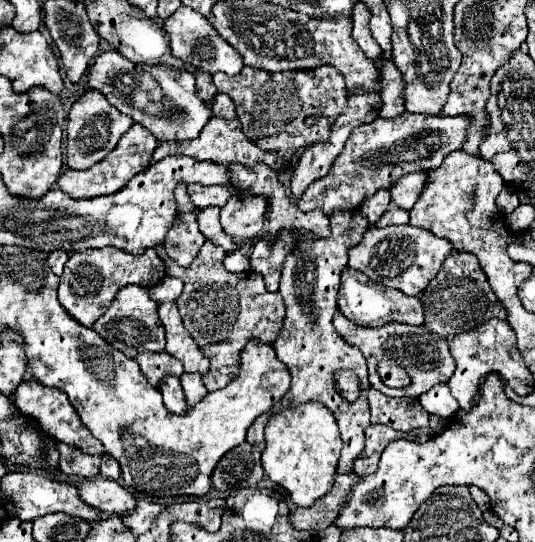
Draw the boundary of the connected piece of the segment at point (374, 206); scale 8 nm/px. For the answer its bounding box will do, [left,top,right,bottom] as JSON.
[362,190,390,226]

